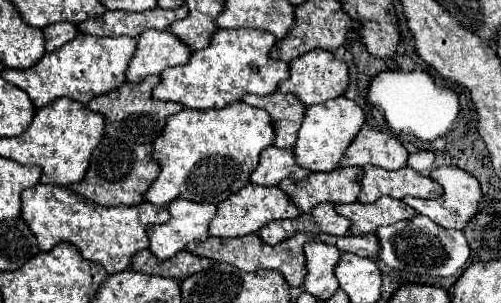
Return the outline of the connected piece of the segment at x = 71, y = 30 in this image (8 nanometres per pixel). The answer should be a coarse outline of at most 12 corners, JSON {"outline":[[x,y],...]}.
{"outline":[[72,23],[44,27],[46,51],[62,47],[78,35]]}

